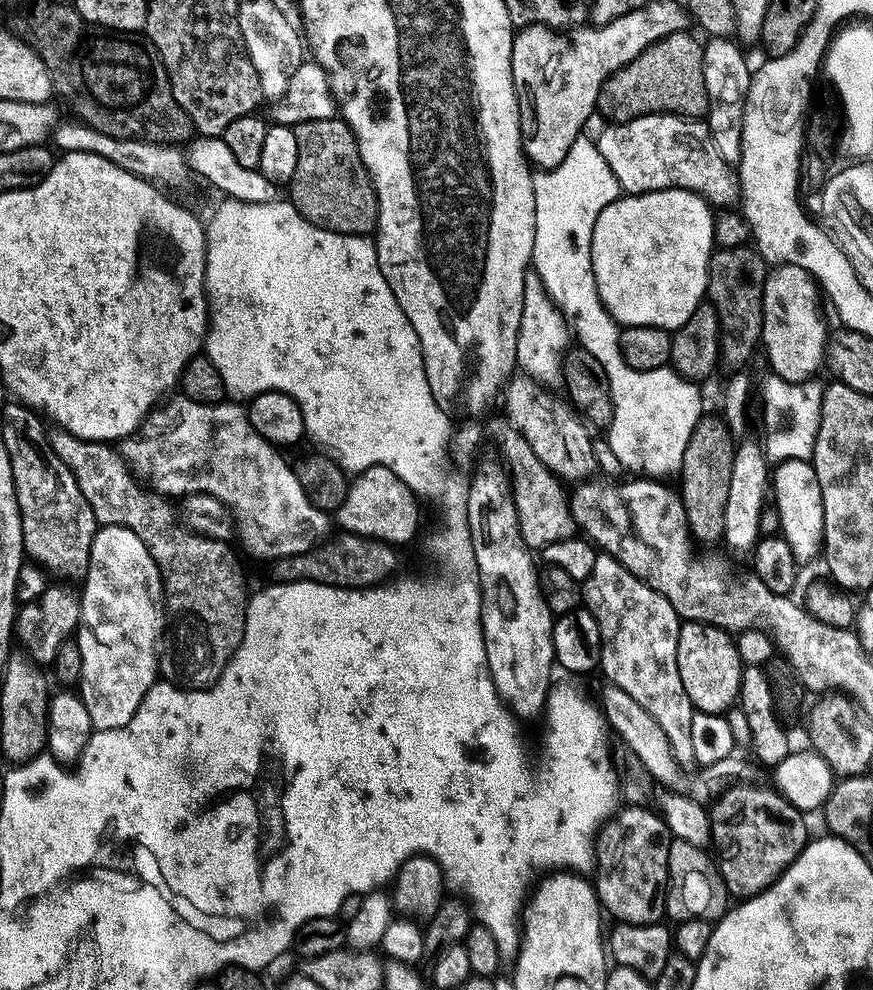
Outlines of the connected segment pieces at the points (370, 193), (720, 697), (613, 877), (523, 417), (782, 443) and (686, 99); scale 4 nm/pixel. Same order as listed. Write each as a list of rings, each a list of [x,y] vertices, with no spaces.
[[[322,118],[314,122],[302,122],[295,125],[295,129],[298,138],[298,166],[294,166],[294,174],[286,188],[292,195],[289,196],[291,204],[299,210],[302,218],[319,228],[347,236],[368,236],[375,233],[378,218],[376,191],[348,123],[343,118]]]
[[[697,620],[681,623],[678,634],[678,674],[682,677],[682,686],[695,711],[725,713],[728,710],[726,708],[739,697],[741,671],[736,641],[725,629]]]
[[[624,806],[601,827],[595,837],[596,862],[594,865],[594,887],[600,899],[601,909],[613,916],[613,921],[622,924],[659,924],[666,916],[668,895],[668,848],[673,835],[664,825],[663,816],[651,807]]]
[[[513,375],[502,393],[502,404],[504,400],[508,420],[512,423],[509,425],[520,432],[522,438],[526,438],[526,442],[530,442],[534,454],[538,454],[538,458],[542,458],[544,465],[560,477],[561,481],[588,482],[584,480],[590,479],[598,472],[592,436],[584,433],[585,421],[571,403],[564,398],[559,400],[552,392],[555,391],[539,384],[537,380],[531,380],[529,376]]]
[[[769,375],[764,384],[764,440],[765,455],[771,461],[788,459],[811,459],[814,442],[817,440],[818,426],[821,422],[821,394],[823,387],[814,378],[804,383],[792,383],[780,376]]]
[[[691,31],[675,32],[654,42],[638,58],[619,68],[602,86],[596,103],[599,115],[625,124],[636,116],[672,113],[700,118],[708,110],[708,91],[704,77],[704,44],[691,36]]]

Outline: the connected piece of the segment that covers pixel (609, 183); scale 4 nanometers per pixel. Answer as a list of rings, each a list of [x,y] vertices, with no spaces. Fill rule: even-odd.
[[[581,134],[570,146],[570,154],[558,162],[558,166],[547,170],[540,170],[533,175],[534,194],[536,195],[536,221],[534,222],[534,250],[532,251],[531,267],[538,273],[544,282],[544,288],[560,309],[570,319],[571,329],[578,339],[579,347],[584,348],[598,362],[602,362],[602,370],[606,370],[608,389],[612,395],[614,414],[612,425],[606,430],[606,438],[610,442],[610,450],[614,450],[618,462],[629,473],[639,474],[644,478],[668,478],[671,474],[679,473],[683,462],[683,454],[686,452],[688,440],[694,432],[695,424],[702,415],[700,409],[699,383],[685,380],[682,384],[664,384],[660,376],[668,376],[666,372],[646,370],[648,376],[636,376],[638,370],[634,370],[622,358],[620,349],[621,325],[604,308],[602,298],[598,294],[598,286],[594,282],[594,270],[592,269],[592,235],[594,234],[594,222],[598,222],[598,214],[610,202],[619,200],[622,189],[614,171],[607,164],[599,152],[597,141],[588,134]]]

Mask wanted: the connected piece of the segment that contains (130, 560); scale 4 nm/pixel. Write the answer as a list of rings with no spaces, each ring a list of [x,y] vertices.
[[[105,524],[97,527],[94,534],[94,542],[90,546],[90,566],[84,575],[82,587],[84,589],[78,592],[80,622],[74,636],[82,654],[82,687],[78,695],[90,713],[93,729],[112,730],[134,718],[138,706],[142,706],[142,698],[146,698],[150,686],[157,683],[158,645],[166,632],[164,583],[142,538],[138,538],[138,534],[129,528]]]

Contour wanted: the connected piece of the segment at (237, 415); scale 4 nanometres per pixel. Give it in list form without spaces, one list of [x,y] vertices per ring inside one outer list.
[[[183,394],[176,395],[153,408],[131,435],[119,441],[118,451],[133,477],[139,478],[152,491],[165,498],[183,498],[193,496],[196,492],[218,498],[218,502],[222,502],[232,513],[238,540],[240,536],[245,550],[260,560],[275,562],[284,556],[305,552],[329,535],[329,513],[316,508],[310,498],[306,498],[296,477],[295,467],[280,457],[281,449],[277,445],[262,438],[262,434],[250,426],[243,403],[203,404]]]

